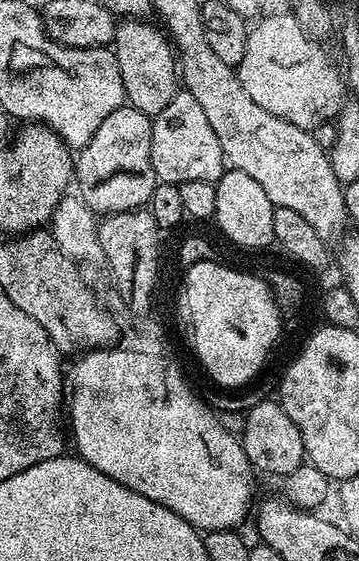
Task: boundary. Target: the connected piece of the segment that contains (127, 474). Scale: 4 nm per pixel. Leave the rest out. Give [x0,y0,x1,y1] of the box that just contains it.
[68,346,255,533]

